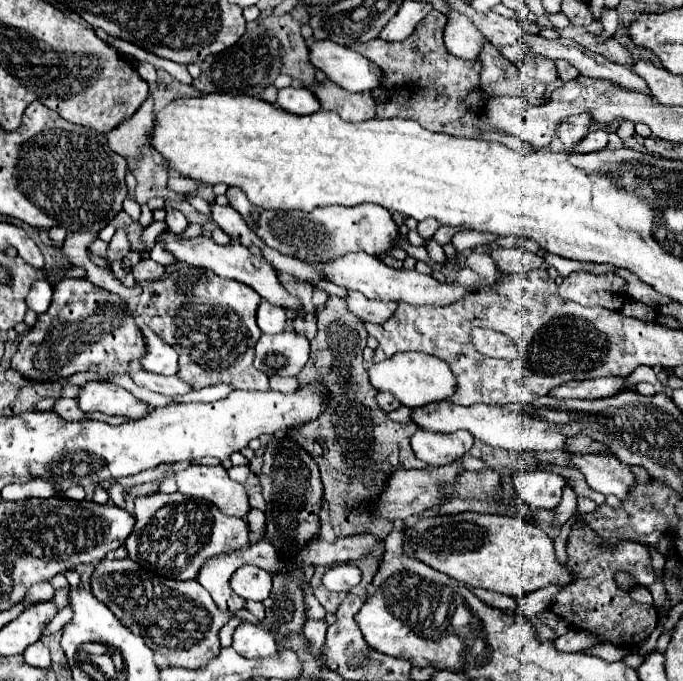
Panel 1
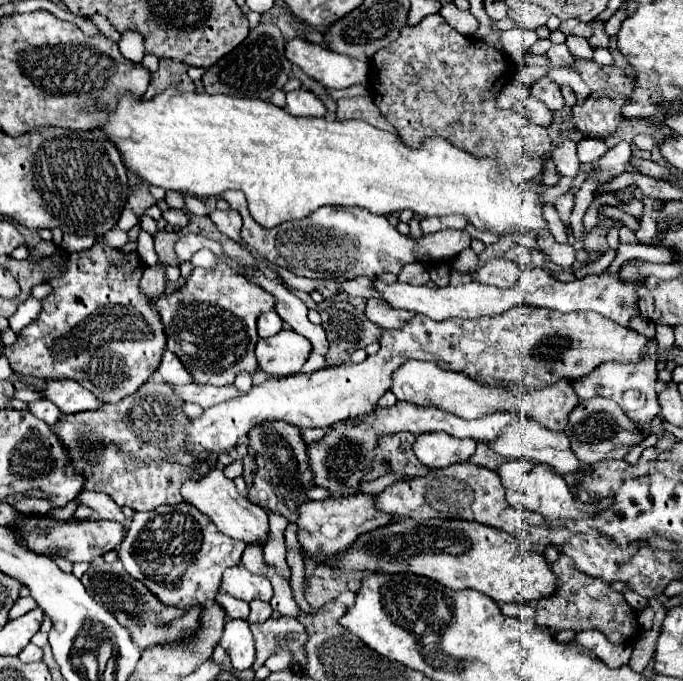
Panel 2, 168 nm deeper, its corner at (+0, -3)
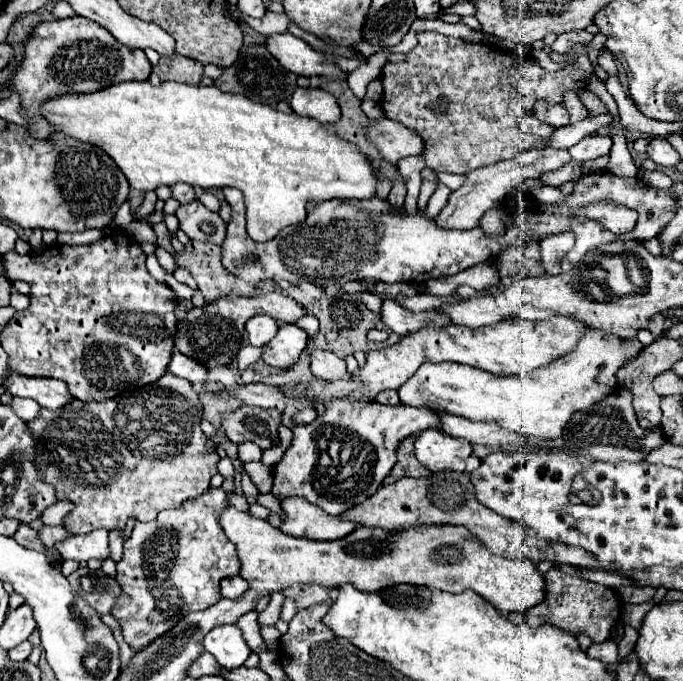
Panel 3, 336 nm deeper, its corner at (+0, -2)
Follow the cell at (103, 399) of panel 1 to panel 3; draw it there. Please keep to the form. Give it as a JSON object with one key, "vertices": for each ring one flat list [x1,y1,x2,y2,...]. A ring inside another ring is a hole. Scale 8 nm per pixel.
{"vertices":[[8,371,2,385,8,393,16,397,34,399,40,407,52,411,60,409,72,399,72,395,66,389,66,383,50,377,28,377,28,375,18,375,14,371]]}

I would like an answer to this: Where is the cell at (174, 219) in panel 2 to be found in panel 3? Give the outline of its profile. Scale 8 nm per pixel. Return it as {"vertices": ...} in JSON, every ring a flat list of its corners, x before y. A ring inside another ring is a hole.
{"vertices":[[194,199,194,203,180,205,176,217,180,219,180,229,192,241,208,241,222,245,222,241,226,239,226,225,220,215,206,209,198,199]]}

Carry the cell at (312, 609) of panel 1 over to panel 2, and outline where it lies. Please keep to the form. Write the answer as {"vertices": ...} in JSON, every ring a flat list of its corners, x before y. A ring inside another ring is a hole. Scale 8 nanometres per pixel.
{"vertices":[[358,492,358,494,348,496,348,498,326,498,322,502,306,502,300,506,298,540,306,552,306,558,304,558,306,578,302,584,302,592,306,592,308,578,316,570,318,562,322,562,330,556,336,556,340,550,352,546,358,536,398,520,396,516,386,516,386,512,378,512,378,508,374,506,374,500,376,500,376,494]]}

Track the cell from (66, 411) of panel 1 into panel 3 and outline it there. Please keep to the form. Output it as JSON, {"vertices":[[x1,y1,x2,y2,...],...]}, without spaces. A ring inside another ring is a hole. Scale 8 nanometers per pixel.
{"vertices":[[12,397,10,407,26,423,32,421,38,415,38,411,40,411,40,405,34,403,34,399,22,399,22,397]]}

